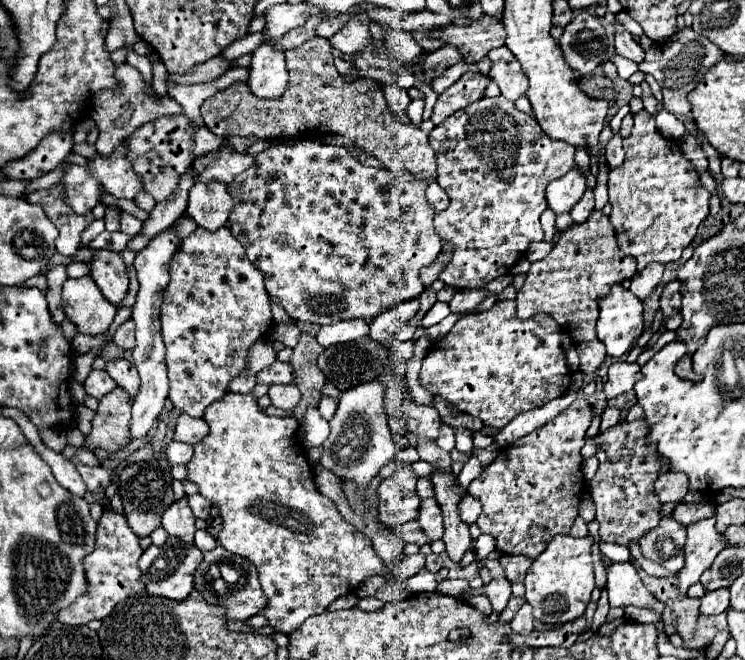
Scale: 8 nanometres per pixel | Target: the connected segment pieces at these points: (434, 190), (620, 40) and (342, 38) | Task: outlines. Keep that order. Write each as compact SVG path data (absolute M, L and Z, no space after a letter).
M436 180L428 186L428 190L426 190L426 198L428 198L428 202L434 206L434 210L436 210L436 212L444 210L444 208L450 204L450 200L448 200L448 196L446 196L444 188L442 188Z
M616 22L616 52L636 64L640 64L644 60L644 50L638 42L632 40L632 36L624 30L624 26L620 26Z
M358 16L358 20L350 20L350 24L346 24L342 30L338 30L330 42L334 48L338 48L342 54L358 54L362 52L372 36L368 32L368 24L370 24L370 18L366 16Z

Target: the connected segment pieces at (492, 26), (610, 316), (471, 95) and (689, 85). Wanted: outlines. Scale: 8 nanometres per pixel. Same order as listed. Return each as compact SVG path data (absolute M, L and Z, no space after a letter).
M484 14L478 24L462 28L462 26L444 26L436 30L418 30L422 34L428 34L434 40L440 40L444 44L454 44L460 52L464 62L474 64L482 60L492 48L504 46L506 30L500 20L490 20L490 16Z
M618 284L612 286L608 296L598 300L598 306L598 338L606 346L608 356L622 358L642 334L642 300Z
M480 72L462 74L446 92L442 92L438 96L438 102L436 102L432 118L430 118L432 124L438 126L446 116L450 116L456 110L462 110L468 104L482 98L488 84L490 84L490 78L480 74Z
M684 28L680 36L672 36L670 40L654 42L650 50L646 50L646 60L638 66L638 70L652 74L658 84L662 86L664 94L664 108L676 116L686 116L690 112L690 102L688 102L688 92L706 76L714 64L718 64L726 54L710 44L706 36L698 36L692 28Z

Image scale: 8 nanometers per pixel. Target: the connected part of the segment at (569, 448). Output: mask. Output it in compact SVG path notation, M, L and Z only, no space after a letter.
M576 398L554 420L504 448L498 458L472 480L468 494L482 502L482 514L476 524L484 534L496 540L496 550L500 554L518 554L534 560L550 538L570 532L578 516L578 502L586 488L580 474L580 450L586 442L590 422L592 406L584 398Z

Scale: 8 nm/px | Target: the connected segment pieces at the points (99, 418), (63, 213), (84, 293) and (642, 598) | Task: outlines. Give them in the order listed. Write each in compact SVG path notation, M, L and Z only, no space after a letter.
M116 387L106 394L100 400L84 448L90 452L100 448L110 454L122 450L130 442L130 408L132 396L123 388Z
M62 184L44 188L44 190L36 190L32 194L26 194L24 198L28 202L44 204L46 214L50 216L50 220L54 220L56 228L60 230L60 236L56 238L56 250L62 256L72 256L80 246L82 232L94 222L94 214L92 212L86 212L82 216L76 214L64 200Z
M92 276L68 278L62 286L62 306L78 332L84 334L106 332L116 316L116 306L102 296Z
M610 562L608 566L608 598L610 598L610 608L626 608L626 606L642 606L648 608L656 614L662 614L664 604L658 602L648 588L642 584L638 572L634 566L628 564L616 564Z

